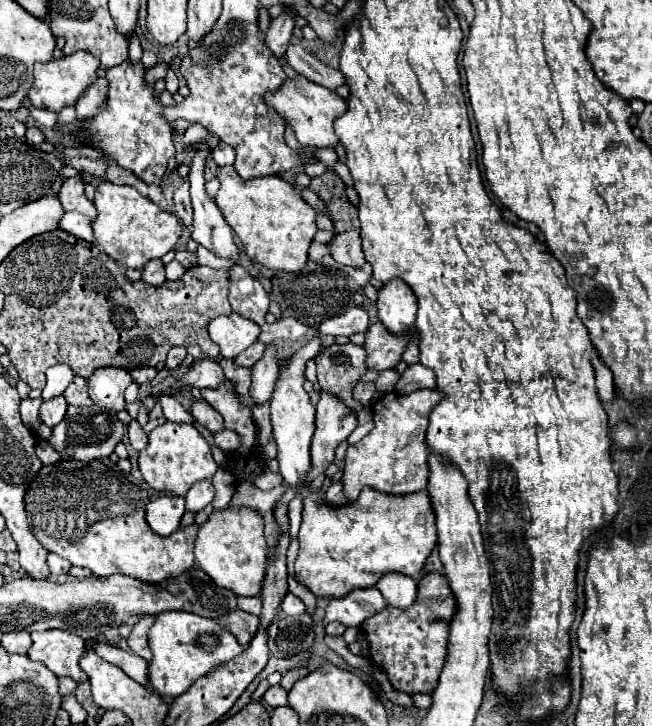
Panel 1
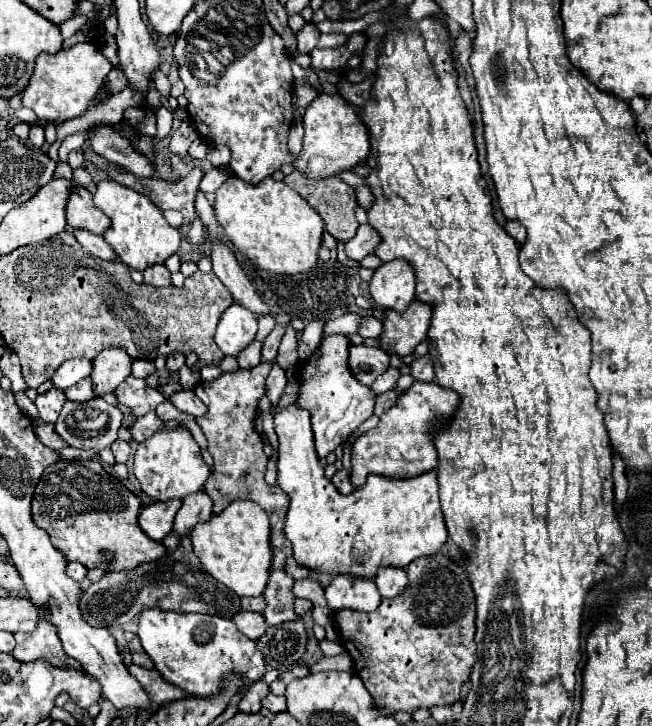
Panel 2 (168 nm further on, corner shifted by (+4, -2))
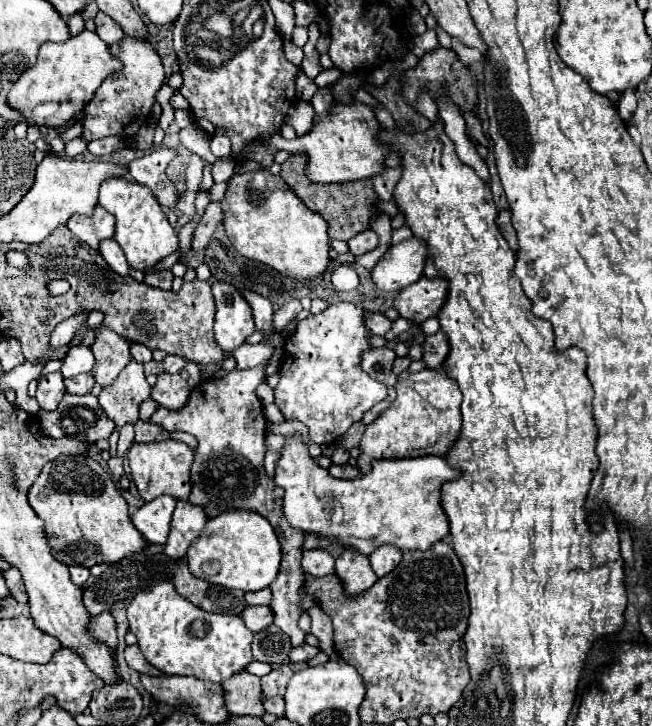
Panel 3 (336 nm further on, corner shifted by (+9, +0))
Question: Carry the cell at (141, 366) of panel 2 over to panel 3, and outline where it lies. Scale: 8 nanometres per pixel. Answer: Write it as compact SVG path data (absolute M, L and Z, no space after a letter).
M130 344L130 354L140 364L146 364L146 362L152 360L152 352L146 346L142 346L142 344Z

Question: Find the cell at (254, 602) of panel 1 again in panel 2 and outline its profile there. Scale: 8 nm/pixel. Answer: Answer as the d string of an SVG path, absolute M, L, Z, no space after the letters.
M255 596L255 598L241 598L241 604L243 604L243 610L253 610L253 612L263 612L263 608L267 606L263 596Z

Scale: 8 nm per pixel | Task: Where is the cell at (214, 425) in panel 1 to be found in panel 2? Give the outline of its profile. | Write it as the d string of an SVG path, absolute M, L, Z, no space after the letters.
M179 390L179 392L175 392L175 394L171 396L171 404L173 404L177 410L181 410L181 412L185 412L185 414L189 414L189 416L195 416L195 418L199 418L199 416L203 416L203 414L207 412L207 408L205 408L203 402L195 396L193 390Z

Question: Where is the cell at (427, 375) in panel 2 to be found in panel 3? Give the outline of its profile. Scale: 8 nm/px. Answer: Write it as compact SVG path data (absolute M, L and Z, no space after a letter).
M436 332L432 336L426 338L424 342L424 354L422 354L422 362L426 364L426 368L434 370L434 368L440 368L446 354L448 354L448 340L442 332Z

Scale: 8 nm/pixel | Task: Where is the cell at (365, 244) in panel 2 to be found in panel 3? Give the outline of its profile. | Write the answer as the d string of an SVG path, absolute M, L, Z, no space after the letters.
M372 230L358 232L358 236L354 236L354 238L348 242L350 254L354 254L354 256L362 256L362 254L374 250L376 246L378 246L378 236L376 236Z

